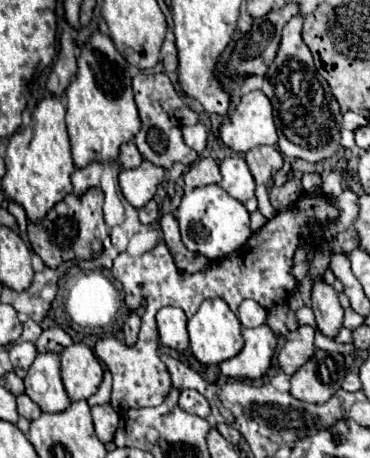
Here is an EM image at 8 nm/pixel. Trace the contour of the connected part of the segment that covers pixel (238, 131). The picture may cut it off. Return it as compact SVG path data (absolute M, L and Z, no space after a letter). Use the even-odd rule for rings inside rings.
M250 91L220 127L222 141L236 153L246 153L258 145L276 145L276 125L272 103L262 91Z

